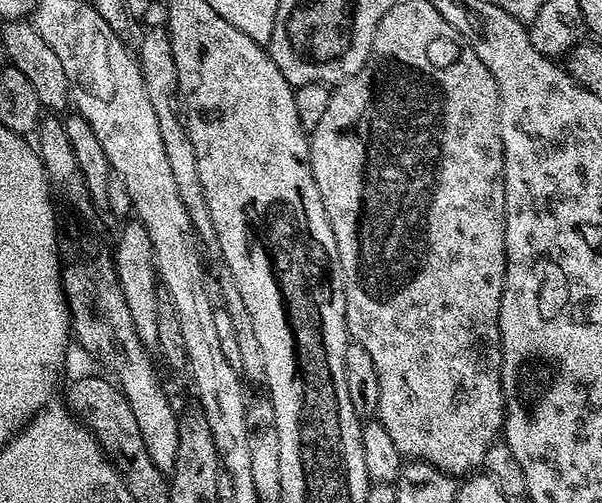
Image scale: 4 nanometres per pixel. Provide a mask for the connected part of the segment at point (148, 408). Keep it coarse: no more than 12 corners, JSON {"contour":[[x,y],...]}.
{"contour":[[156,364],[108,372],[138,421],[155,467],[176,464],[179,415]]}

